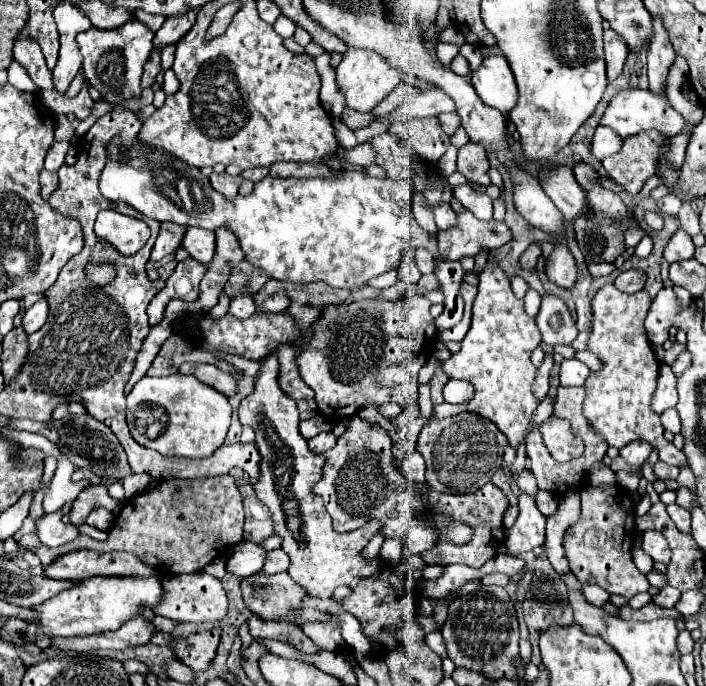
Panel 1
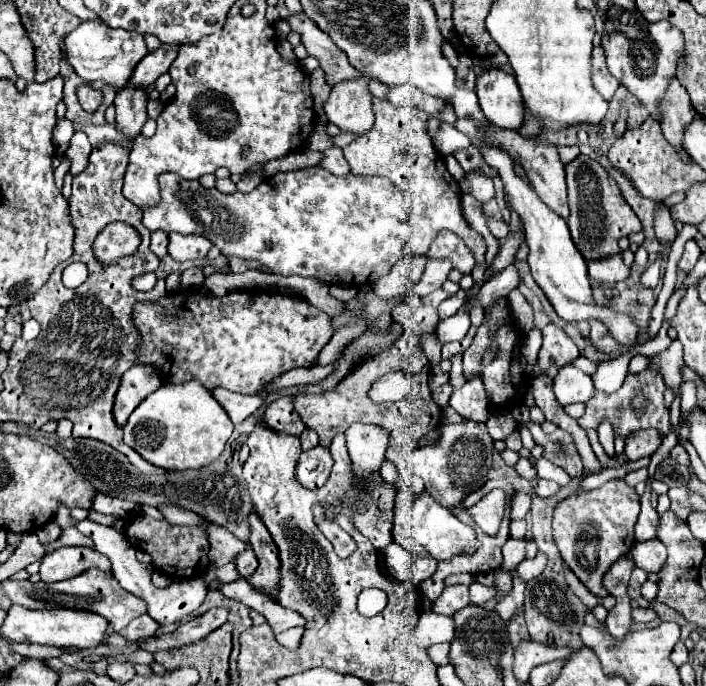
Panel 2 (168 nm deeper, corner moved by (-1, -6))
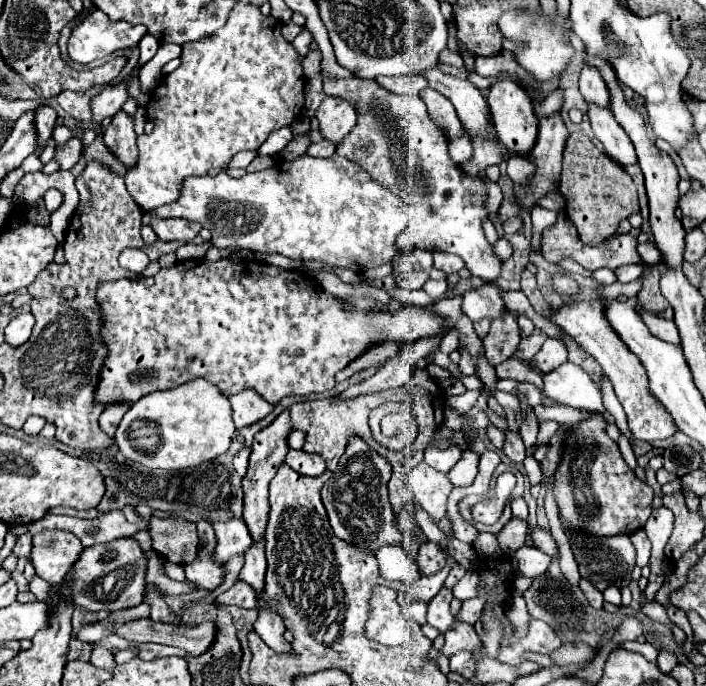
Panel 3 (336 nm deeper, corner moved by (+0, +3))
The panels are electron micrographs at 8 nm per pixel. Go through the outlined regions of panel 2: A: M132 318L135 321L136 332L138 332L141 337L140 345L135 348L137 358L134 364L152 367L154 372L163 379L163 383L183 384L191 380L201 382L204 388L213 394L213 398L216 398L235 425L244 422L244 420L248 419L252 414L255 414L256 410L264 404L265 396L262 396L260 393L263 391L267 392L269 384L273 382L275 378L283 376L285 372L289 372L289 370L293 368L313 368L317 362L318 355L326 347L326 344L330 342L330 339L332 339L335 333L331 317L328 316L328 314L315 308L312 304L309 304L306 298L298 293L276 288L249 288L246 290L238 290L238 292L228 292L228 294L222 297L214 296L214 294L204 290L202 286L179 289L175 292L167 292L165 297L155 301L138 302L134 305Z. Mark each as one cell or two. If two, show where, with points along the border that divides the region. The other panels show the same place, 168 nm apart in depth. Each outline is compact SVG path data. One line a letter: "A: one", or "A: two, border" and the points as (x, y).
A: two, border (211, 392), (220, 386), (240, 393), (259, 394)

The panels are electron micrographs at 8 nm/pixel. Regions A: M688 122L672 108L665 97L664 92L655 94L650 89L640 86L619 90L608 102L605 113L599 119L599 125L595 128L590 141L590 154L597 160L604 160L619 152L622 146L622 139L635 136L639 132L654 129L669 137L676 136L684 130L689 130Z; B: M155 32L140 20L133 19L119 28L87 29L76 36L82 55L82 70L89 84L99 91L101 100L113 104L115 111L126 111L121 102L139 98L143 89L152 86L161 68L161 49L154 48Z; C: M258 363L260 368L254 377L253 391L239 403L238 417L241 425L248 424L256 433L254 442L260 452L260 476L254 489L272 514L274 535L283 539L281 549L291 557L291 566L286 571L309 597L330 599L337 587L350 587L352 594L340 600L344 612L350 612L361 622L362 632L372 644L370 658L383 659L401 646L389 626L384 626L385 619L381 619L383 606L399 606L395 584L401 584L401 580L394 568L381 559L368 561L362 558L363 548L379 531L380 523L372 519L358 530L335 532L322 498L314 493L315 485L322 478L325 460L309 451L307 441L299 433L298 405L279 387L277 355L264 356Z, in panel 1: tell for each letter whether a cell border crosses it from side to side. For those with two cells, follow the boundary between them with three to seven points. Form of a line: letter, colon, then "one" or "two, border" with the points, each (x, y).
A: two, border (599, 125), (610, 127), (622, 138)
B: two, border (154, 48), (143, 65), (141, 76), (141, 86), (143, 88)
C: one

